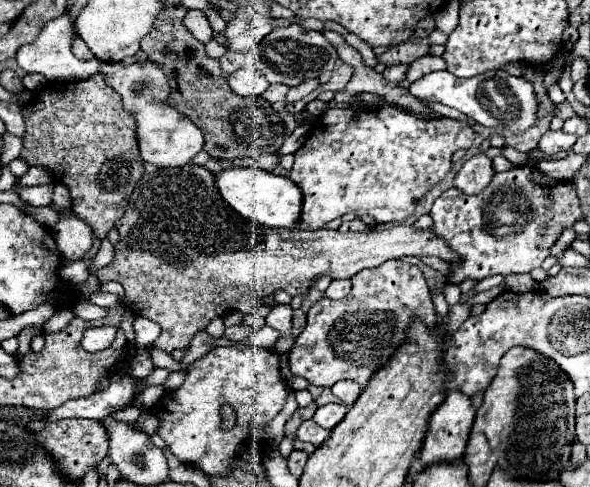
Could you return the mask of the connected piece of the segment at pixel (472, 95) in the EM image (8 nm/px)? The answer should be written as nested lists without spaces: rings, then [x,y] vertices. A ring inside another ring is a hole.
[[[435,71],[411,83],[409,91],[413,97],[421,101],[441,103],[441,105],[459,109],[461,113],[465,113],[467,117],[475,119],[485,127],[505,129],[511,133],[521,133],[529,129],[537,119],[537,99],[535,99],[533,85],[523,77],[509,75],[507,71],[487,71],[471,79],[453,77],[453,73],[449,71]],[[517,105],[519,105],[519,113],[513,113]]]

